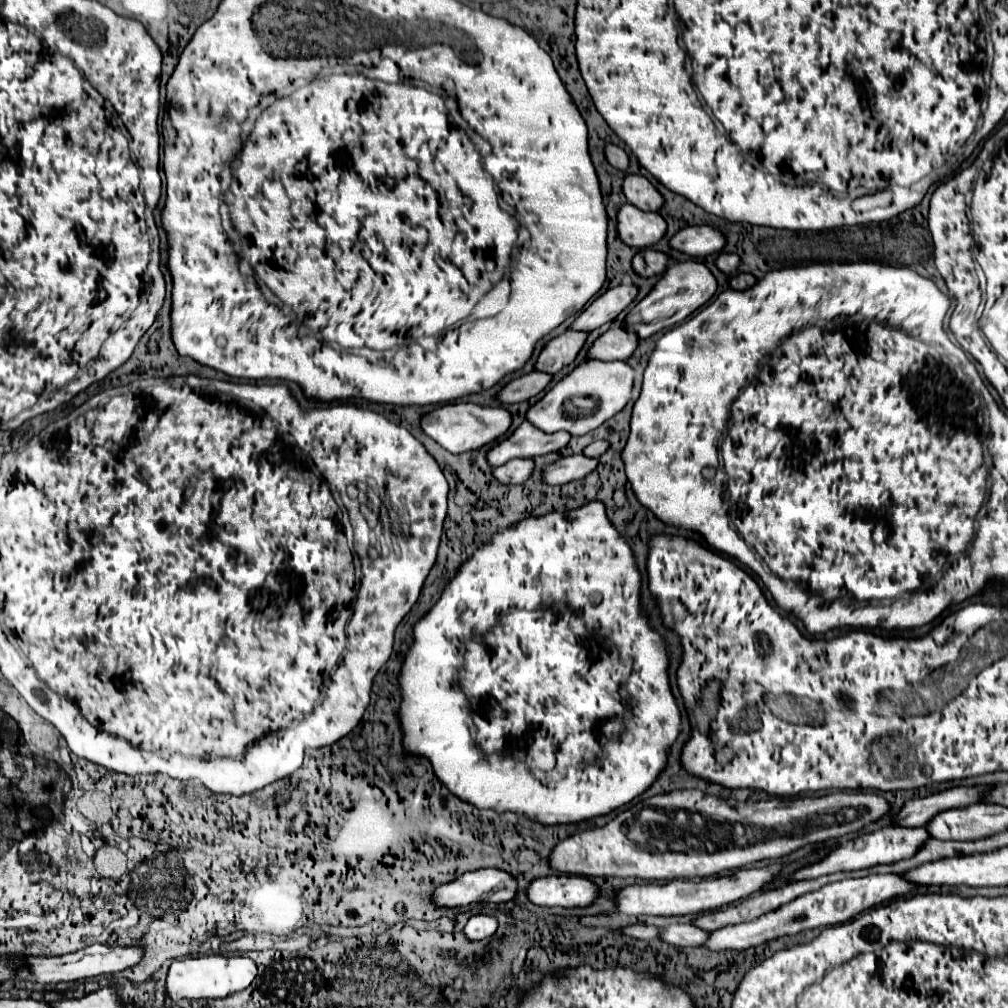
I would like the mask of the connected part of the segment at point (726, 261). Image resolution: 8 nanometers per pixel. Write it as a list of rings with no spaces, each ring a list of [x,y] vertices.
[[[721,252],[717,258],[717,266],[725,274],[735,274],[739,264],[741,264],[741,258],[737,254],[731,254],[731,252]]]

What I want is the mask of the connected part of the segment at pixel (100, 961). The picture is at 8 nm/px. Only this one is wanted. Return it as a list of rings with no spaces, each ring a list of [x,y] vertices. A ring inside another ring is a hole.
[[[93,944],[87,946],[83,950],[77,950],[73,954],[63,954],[63,956],[55,956],[55,958],[39,958],[39,956],[31,956],[31,968],[29,970],[21,970],[19,976],[15,980],[29,980],[29,982],[39,982],[39,984],[57,984],[61,980],[73,982],[73,980],[85,980],[85,978],[93,978],[93,976],[101,976],[101,974],[117,974],[125,968],[137,966],[145,956],[145,948],[139,944],[133,946],[107,946],[107,944]]]

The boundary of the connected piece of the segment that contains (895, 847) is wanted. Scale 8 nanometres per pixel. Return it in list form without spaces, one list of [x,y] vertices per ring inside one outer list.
[[[889,826],[889,828],[881,828],[869,834],[861,834],[853,840],[849,840],[847,844],[835,848],[827,858],[823,858],[817,864],[811,864],[799,872],[795,872],[793,880],[805,880],[805,878],[817,878],[823,874],[833,874],[839,870],[859,870],[859,868],[869,868],[869,866],[877,866],[877,864],[891,864],[891,862],[899,862],[899,860],[907,860],[911,856],[917,854],[919,846],[923,846],[923,842],[927,842],[931,838],[929,830],[919,826],[919,828],[905,828],[905,826]]]

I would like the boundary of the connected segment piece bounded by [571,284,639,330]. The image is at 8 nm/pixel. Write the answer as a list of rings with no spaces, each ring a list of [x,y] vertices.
[[[619,284],[605,294],[601,294],[597,300],[587,306],[579,318],[573,322],[573,330],[595,330],[603,326],[605,322],[611,322],[623,312],[637,296],[639,288],[635,284]]]

